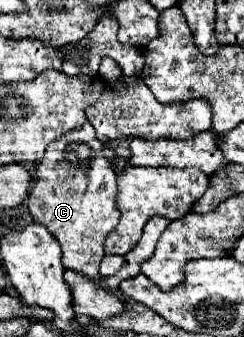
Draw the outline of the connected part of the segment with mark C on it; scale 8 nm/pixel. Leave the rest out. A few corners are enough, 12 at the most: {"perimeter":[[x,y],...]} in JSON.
{"perimeter":[[93,125],[53,141],[27,203],[97,277],[117,227],[117,175]]}

